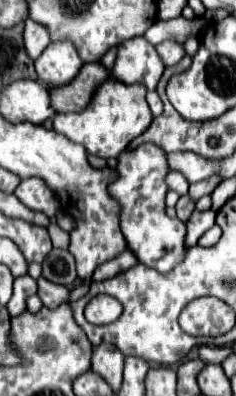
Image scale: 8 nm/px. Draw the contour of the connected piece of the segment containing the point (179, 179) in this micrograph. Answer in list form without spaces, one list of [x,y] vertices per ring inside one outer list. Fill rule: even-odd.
[[[168,172],[168,174],[166,174],[166,184],[170,186],[170,190],[178,192],[180,196],[188,194],[188,180],[186,180],[184,174],[180,174],[180,172]]]

